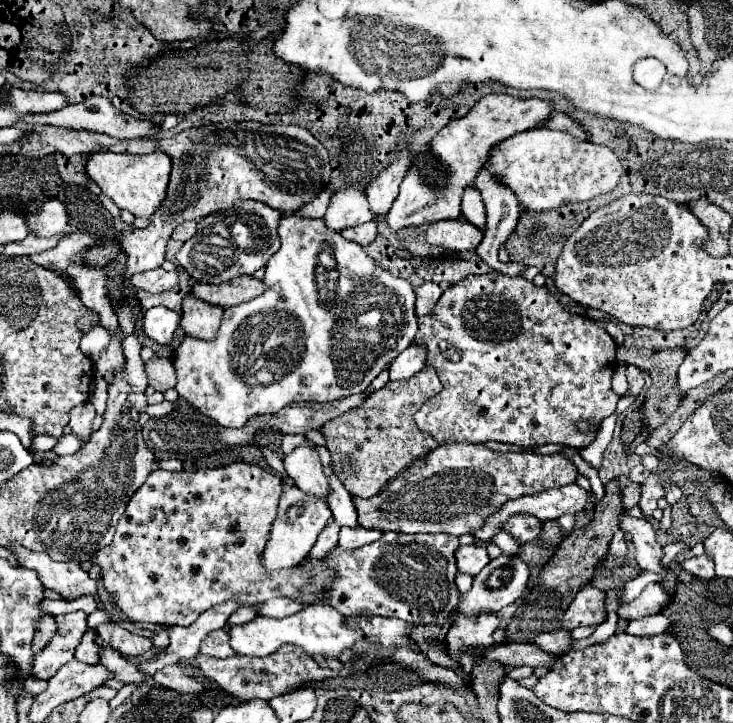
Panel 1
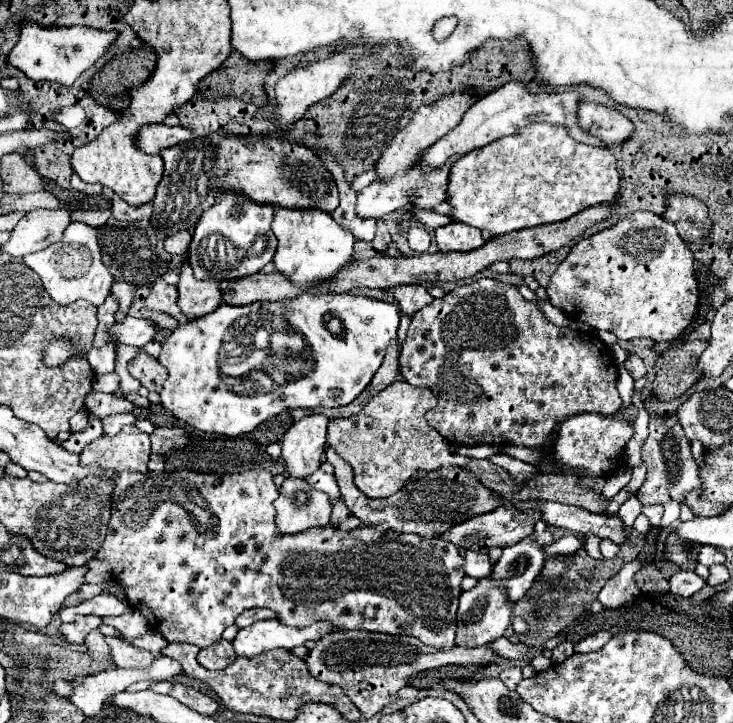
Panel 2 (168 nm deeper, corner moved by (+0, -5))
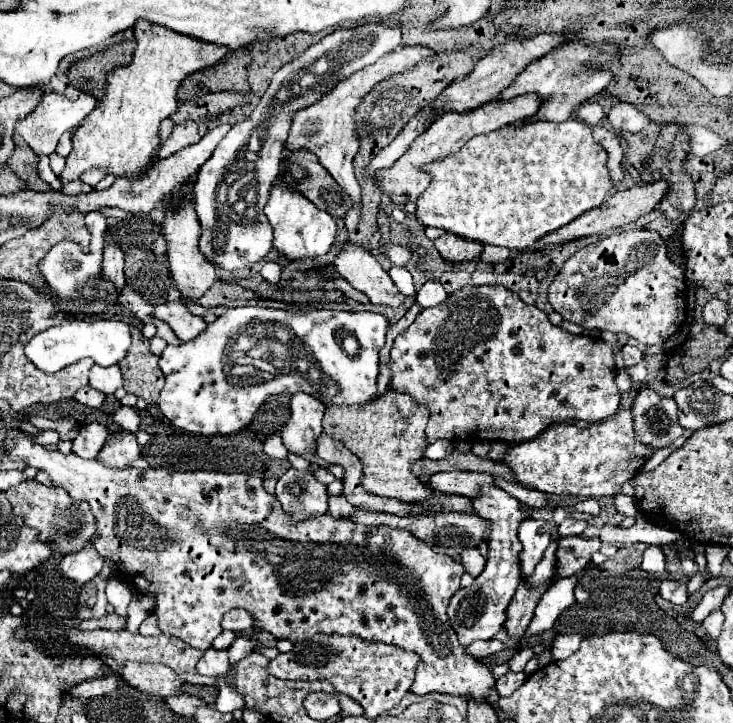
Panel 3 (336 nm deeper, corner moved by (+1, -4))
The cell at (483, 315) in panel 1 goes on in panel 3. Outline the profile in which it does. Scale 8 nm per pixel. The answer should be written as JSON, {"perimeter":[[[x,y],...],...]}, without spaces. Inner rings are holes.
{"perimeter":[[[465,286],[447,296],[441,306],[423,308],[415,322],[395,338],[391,348],[393,382],[399,392],[413,396],[431,410],[427,440],[447,438],[451,442],[507,442],[521,444],[551,424],[559,422],[599,422],[619,410],[619,388],[615,384],[617,366],[611,348],[603,340],[575,336],[549,322],[537,306],[525,304],[505,286]]]}

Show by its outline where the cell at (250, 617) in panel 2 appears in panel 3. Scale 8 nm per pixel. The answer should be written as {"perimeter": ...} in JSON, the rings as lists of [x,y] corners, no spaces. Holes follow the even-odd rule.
{"perimeter":[[[231,610],[229,614],[225,614],[221,626],[225,630],[233,630],[233,632],[243,632],[243,630],[249,630],[255,626],[253,622],[253,616],[247,612],[247,610]]]}

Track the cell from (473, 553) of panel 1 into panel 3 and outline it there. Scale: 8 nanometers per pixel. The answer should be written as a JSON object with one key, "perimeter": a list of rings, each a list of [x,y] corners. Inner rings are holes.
{"perimeter":[[[465,548],[461,552],[461,564],[465,566],[465,570],[471,576],[479,576],[485,568],[485,558],[481,556],[481,552],[477,548]]]}

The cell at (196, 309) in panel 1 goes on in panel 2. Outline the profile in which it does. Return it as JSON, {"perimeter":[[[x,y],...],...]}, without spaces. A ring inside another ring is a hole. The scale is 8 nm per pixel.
{"perimeter":[[[182,259],[180,281],[178,281],[178,307],[188,319],[196,319],[208,315],[218,309],[222,301],[220,283],[216,281],[198,281],[192,275],[192,267],[188,259]]]}

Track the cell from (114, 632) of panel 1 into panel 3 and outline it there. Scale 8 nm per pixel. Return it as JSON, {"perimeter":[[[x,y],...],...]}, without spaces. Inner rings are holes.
{"perimeter":[[[127,662],[123,668],[123,678],[137,690],[153,694],[157,698],[167,698],[171,694],[181,694],[181,680],[171,672],[171,668],[161,664]]]}

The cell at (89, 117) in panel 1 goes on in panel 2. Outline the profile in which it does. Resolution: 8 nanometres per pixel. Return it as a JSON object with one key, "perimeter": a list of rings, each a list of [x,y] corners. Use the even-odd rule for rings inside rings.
{"perimeter":[[[150,125],[144,127],[138,135],[138,145],[144,153],[158,155],[162,149],[176,147],[184,141],[192,141],[194,133],[184,127],[166,127],[166,125]]]}

